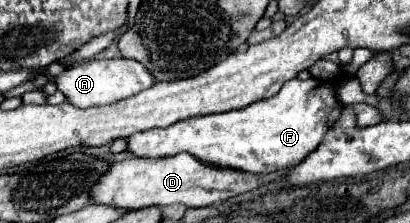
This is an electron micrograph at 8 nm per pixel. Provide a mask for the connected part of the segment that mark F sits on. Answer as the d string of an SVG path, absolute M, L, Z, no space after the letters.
M316 78L288 80L282 90L262 102L224 114L180 120L168 128L154 128L126 138L126 150L136 158L166 158L188 152L204 164L232 168L250 174L272 174L286 166L300 164L318 148L324 134L340 118L342 104L332 92L334 82Z

